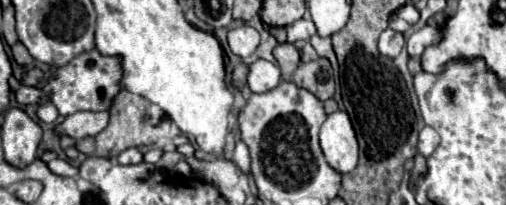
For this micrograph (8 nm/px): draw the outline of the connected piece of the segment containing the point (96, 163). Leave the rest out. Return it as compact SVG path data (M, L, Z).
M90 156L86 158L80 168L78 168L78 176L84 178L84 180L90 180L90 182L96 182L100 180L102 176L106 176L106 172L110 170L110 160L106 158L98 158L98 156Z

